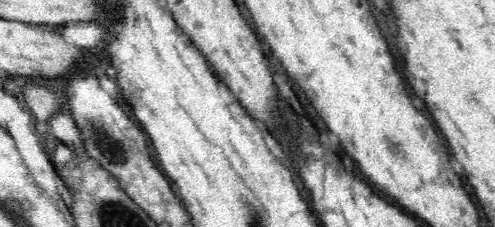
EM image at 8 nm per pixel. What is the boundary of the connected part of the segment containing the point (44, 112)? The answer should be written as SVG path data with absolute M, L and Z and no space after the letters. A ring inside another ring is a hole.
M26 83L23 87L23 93L19 96L25 102L25 106L30 109L37 124L50 122L54 114L68 108L56 92L51 92L38 83Z

